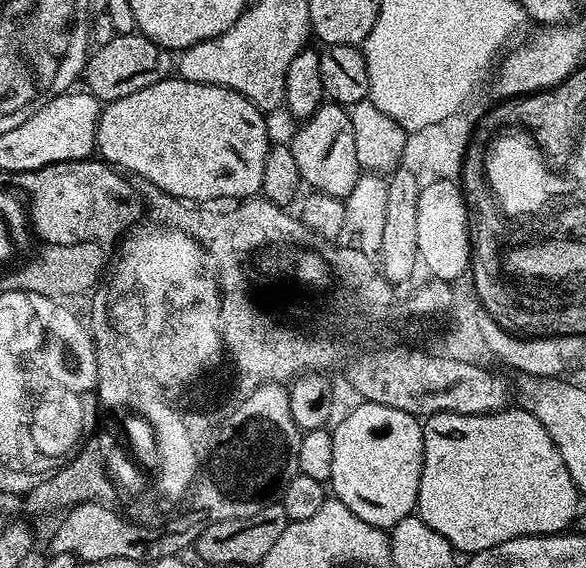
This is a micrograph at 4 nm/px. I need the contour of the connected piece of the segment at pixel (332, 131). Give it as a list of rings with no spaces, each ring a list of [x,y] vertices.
[[[330,100],[324,101],[317,112],[304,119],[300,126],[303,127],[289,139],[289,145],[304,183],[312,191],[345,200],[361,175],[357,164],[357,147],[353,141],[353,120],[348,107]]]

